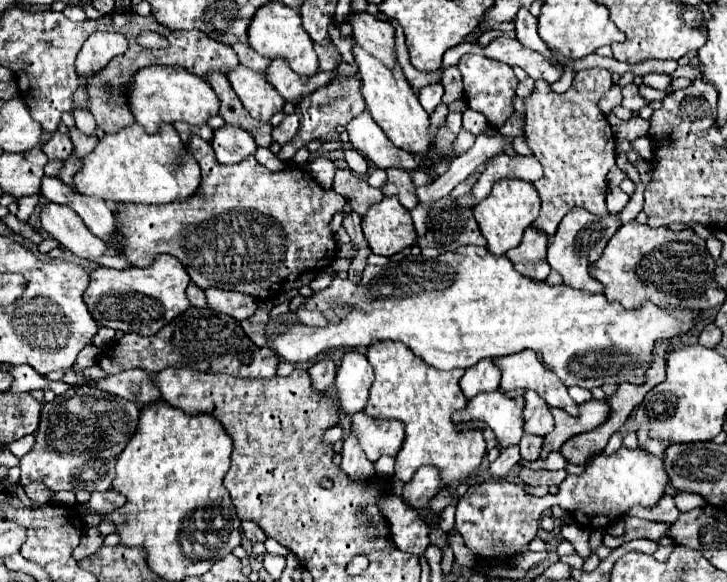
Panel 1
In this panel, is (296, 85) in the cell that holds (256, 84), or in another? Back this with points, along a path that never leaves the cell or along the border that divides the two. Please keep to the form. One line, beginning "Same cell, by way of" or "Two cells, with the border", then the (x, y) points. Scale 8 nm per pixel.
Two cells, with the border (265, 73), (271, 85), (287, 101)

